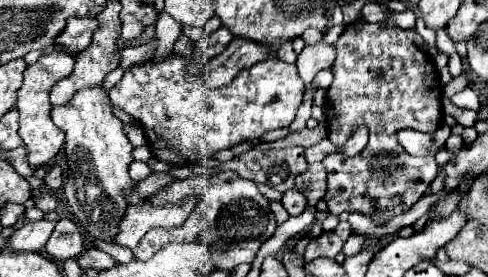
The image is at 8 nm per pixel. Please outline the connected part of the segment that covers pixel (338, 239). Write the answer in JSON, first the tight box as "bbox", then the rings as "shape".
{"bbox":[304,222,352,260],"shape":[[[338,222],[338,226],[330,232],[322,232],[318,238],[314,238],[306,250],[304,250],[304,260],[314,260],[318,256],[326,256],[326,258],[336,258],[336,254],[342,250],[344,242],[348,240],[348,236],[352,234],[348,222]]]}

